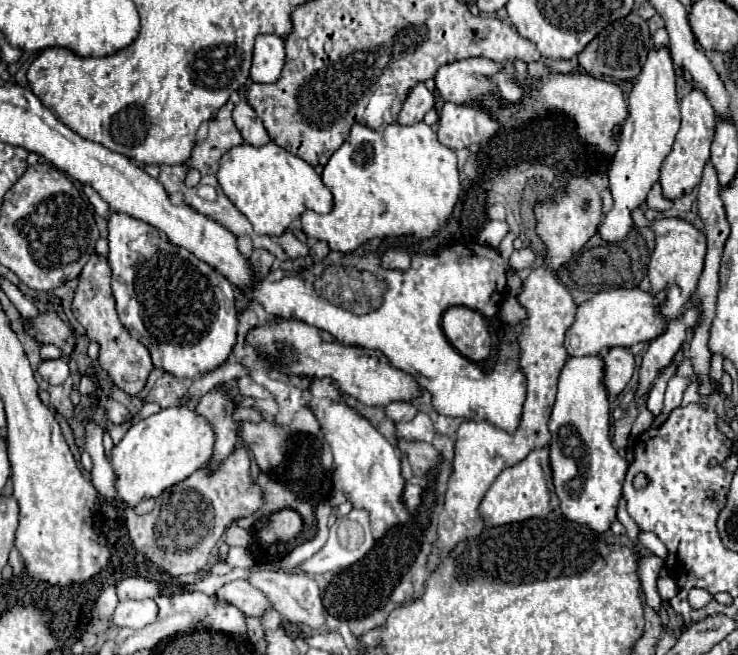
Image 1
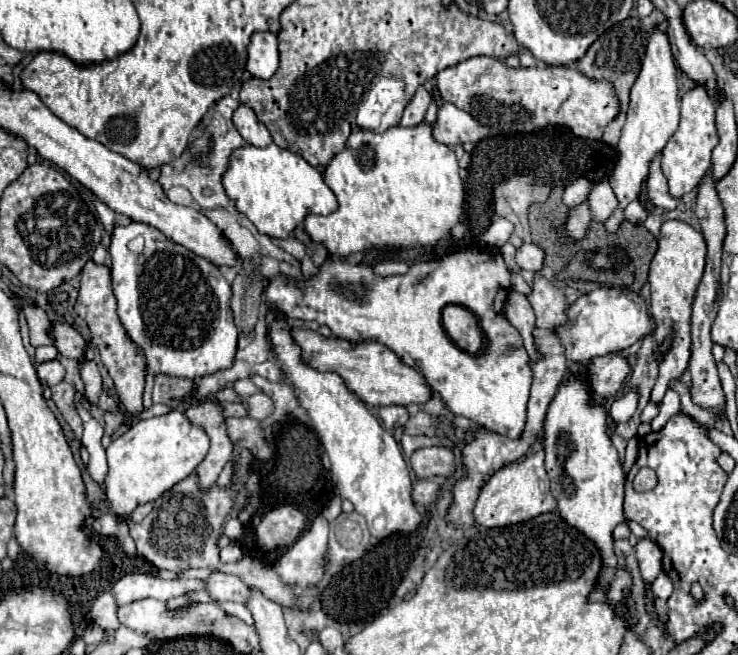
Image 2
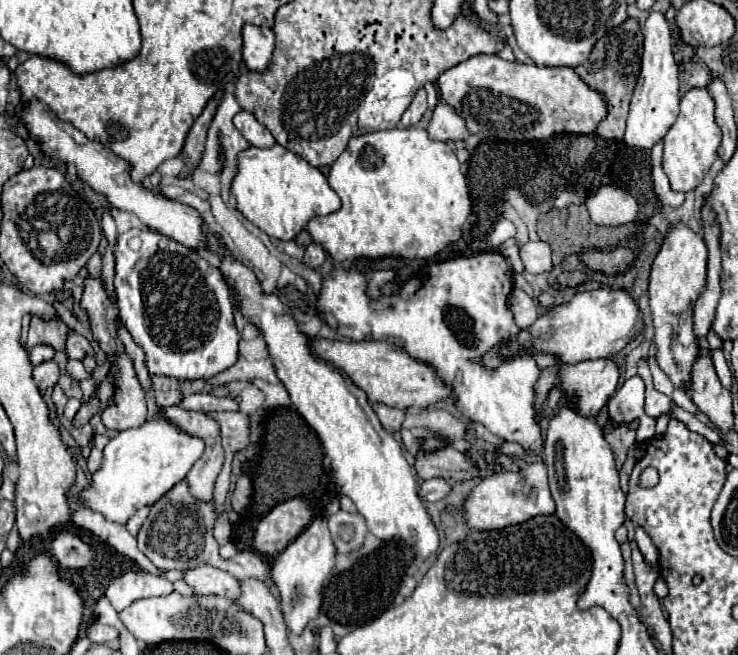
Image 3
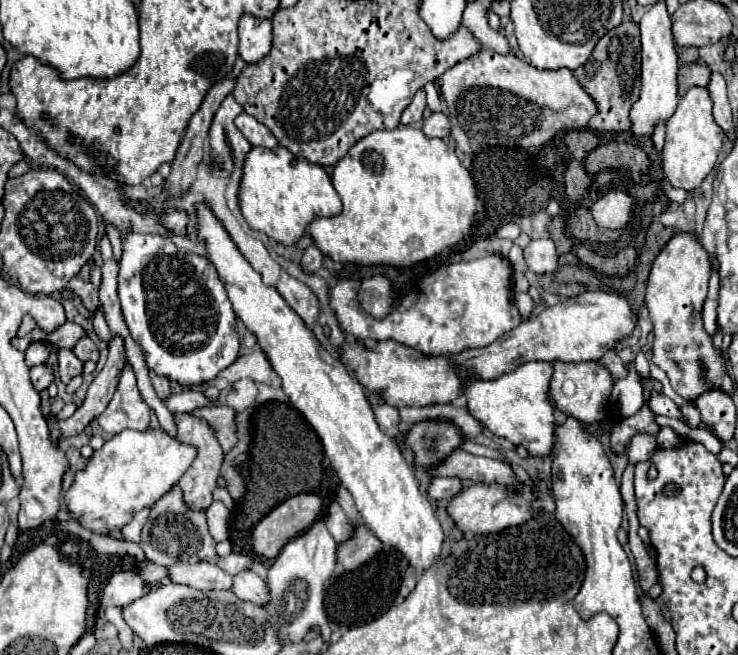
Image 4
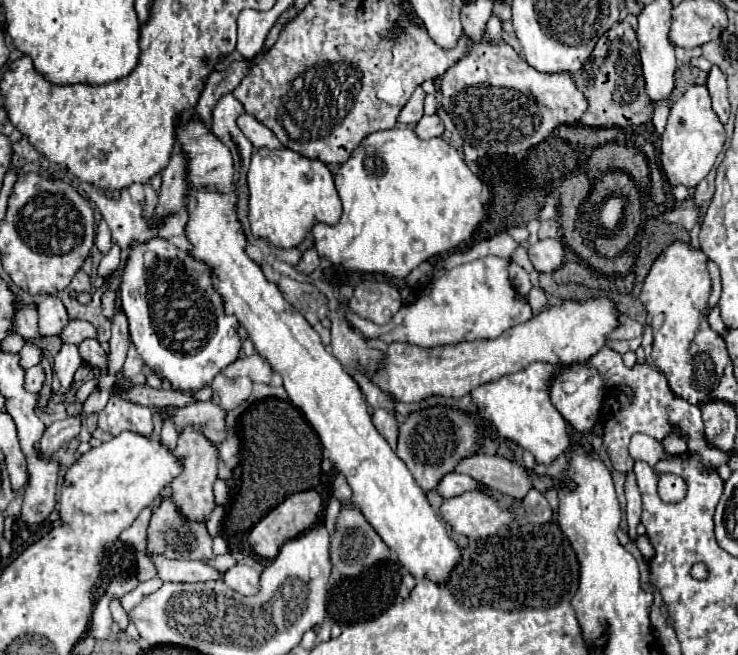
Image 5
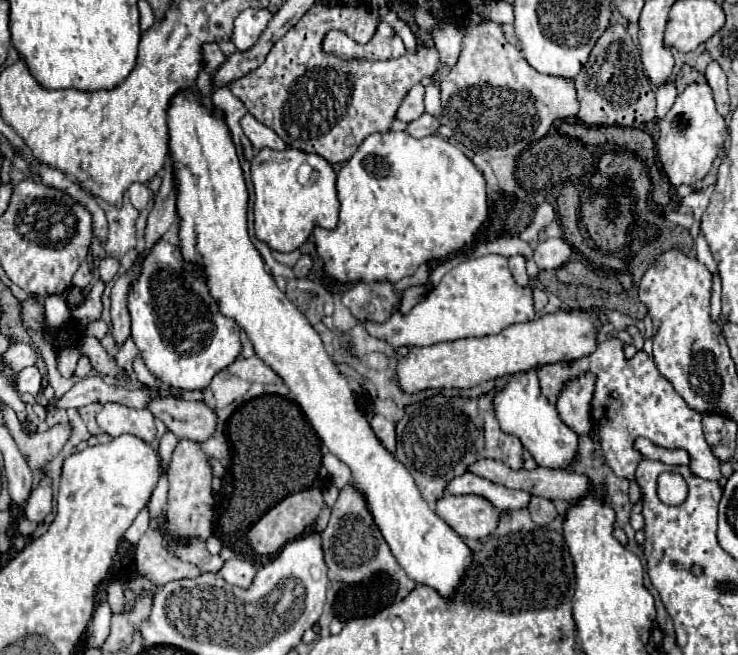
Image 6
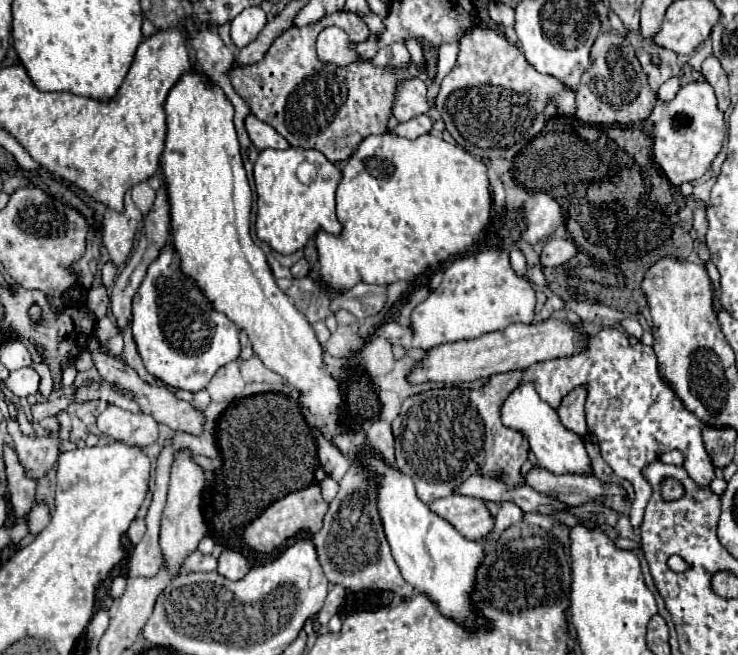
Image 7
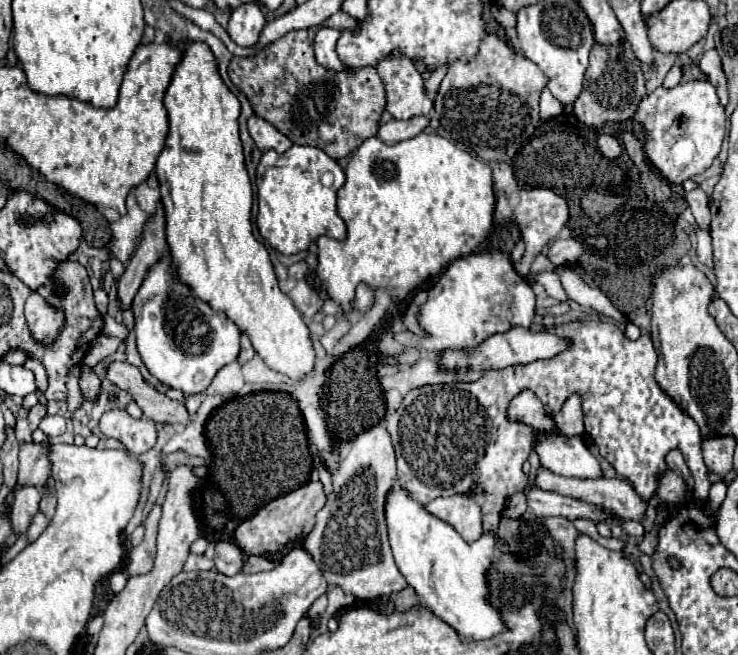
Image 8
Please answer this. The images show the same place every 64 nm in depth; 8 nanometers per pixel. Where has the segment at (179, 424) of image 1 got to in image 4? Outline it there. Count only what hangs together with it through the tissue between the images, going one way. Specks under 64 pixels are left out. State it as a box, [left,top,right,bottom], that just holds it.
[64,430,194,536]

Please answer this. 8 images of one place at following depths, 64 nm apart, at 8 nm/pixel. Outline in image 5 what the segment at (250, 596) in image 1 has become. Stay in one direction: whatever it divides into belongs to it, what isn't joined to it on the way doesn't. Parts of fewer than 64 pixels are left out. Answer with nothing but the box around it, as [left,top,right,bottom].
[148,554,220,582]

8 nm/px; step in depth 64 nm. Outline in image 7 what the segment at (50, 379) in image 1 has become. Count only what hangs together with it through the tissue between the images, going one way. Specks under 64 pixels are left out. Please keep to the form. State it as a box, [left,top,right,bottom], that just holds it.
[2,366,40,398]

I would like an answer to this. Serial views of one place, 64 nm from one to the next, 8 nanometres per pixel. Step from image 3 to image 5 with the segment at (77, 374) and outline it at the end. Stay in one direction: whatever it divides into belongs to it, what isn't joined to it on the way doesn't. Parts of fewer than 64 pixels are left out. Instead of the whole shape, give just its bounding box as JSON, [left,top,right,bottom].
[54,344,82,388]

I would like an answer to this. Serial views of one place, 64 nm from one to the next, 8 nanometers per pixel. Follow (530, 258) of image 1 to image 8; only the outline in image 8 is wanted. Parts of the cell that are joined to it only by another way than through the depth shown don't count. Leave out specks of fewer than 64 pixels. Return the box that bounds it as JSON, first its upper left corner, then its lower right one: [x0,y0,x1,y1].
[548,238,586,266]

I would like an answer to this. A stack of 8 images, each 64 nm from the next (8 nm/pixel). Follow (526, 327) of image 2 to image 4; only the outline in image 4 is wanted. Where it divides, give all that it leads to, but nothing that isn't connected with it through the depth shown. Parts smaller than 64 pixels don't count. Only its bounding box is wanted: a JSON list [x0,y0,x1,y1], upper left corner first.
[514,292,614,426]

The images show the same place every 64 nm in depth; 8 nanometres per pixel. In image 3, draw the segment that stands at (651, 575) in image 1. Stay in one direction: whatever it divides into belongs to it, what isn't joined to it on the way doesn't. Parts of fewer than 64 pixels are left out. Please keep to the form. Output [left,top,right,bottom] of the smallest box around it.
[636,526,658,566]

